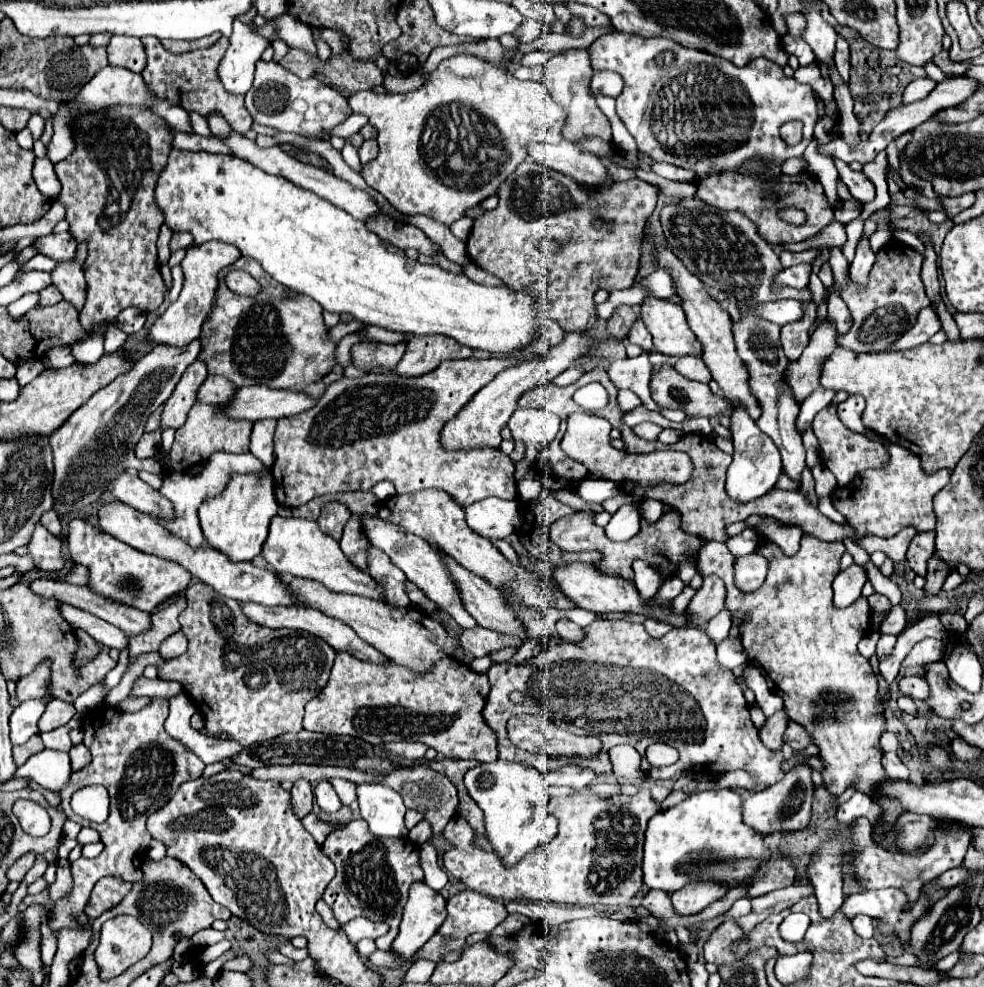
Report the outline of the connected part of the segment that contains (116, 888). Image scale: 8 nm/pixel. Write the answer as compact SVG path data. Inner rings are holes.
M104 877L96 883L96 887L92 889L92 895L86 903L86 917L88 919L96 919L100 917L104 911L112 909L114 905L118 905L124 895L130 891L130 883L126 883L124 879L116 879L116 877Z

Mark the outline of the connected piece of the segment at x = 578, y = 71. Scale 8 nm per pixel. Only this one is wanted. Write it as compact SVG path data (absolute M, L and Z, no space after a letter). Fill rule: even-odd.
M568 49L562 51L560 55L548 59L546 63L546 73L544 73L544 85L550 91L550 95L554 95L554 99L562 105L562 109L566 111L566 129L562 129L562 133L566 135L566 139L570 141L582 141L586 137L600 137L604 141L612 141L612 133L610 133L610 121L606 119L606 115L596 107L594 99L588 93L588 85L592 79L592 67L590 67L590 59L588 53L582 49Z

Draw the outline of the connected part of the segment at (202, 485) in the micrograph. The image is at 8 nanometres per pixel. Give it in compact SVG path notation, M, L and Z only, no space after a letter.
M220 451L220 453L214 453L214 455L206 461L206 469L204 469L198 477L192 477L192 475L188 475L188 473L172 473L170 477L164 479L164 485L162 485L160 493L174 503L176 515L174 515L172 521L168 521L168 519L158 519L158 523L164 525L166 529L170 529L170 533L182 537L182 539L184 539L186 543L190 543L192 547L200 547L202 541L204 541L204 535L202 535L202 529L198 527L198 507L200 507L200 503L206 501L208 497L218 495L218 493L226 487L230 475L232 475L234 471L236 471L236 473L258 473L258 471L264 473L264 471L268 471L268 469L266 469L254 455L250 455L250 453L232 455L232 453L222 453L222 451Z

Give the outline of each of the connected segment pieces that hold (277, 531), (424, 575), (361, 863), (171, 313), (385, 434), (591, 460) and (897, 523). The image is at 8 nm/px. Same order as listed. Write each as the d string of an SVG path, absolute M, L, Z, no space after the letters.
M276 515L270 523L270 535L264 543L262 555L280 575L314 579L336 593L352 593L352 595L360 595L360 597L368 597L368 599L376 599L376 601L386 601L384 587L378 585L372 575L354 567L342 553L338 541L324 535L318 529L316 521L294 519L294 517L284 519L284 517Z
M366 515L362 523L364 523L364 533L370 539L370 543L374 547L382 549L392 559L392 563L396 567L400 567L406 573L406 577L416 587L420 587L428 599L432 599L438 605L438 609L442 613L448 613L462 629L474 629L476 627L476 619L470 613L466 613L466 609L462 607L460 595L456 591L454 581L450 579L450 573L446 571L446 565L442 563L442 557L422 537L418 537L414 533L408 533L408 531L402 531L402 527L398 527L394 523L384 523L378 517L372 519L370 515Z
M354 819L344 829L330 835L322 845L322 851L332 859L338 871L324 893L324 901L332 907L340 925L362 915L370 921L388 923L390 931L380 937L376 947L390 951L390 945L398 933L404 903L408 901L408 889L412 881L422 881L424 877L420 867L420 849L404 837L374 837L364 819Z
M208 241L208 243L202 243L202 245L188 249L188 253L182 261L184 289L182 289L178 301L172 303L164 311L164 315L160 315L156 319L156 323L150 327L146 341L156 343L156 345L182 347L182 345L188 345L190 341L198 339L200 327L202 327L204 319L208 317L212 303L214 303L214 295L216 295L216 287L218 287L218 271L224 267L230 267L240 257L242 257L242 253L238 251L238 247L222 243L222 241Z
M514 357L500 359L462 359L462 361L446 361L442 367L426 373L422 377L406 379L388 373L380 375L364 375L360 379L340 379L332 383L324 397L316 403L314 409L296 415L278 419L278 427L274 433L274 483L276 483L276 499L284 507L298 507L308 503L310 499L326 493L342 493L342 491L368 491L378 481L392 481L398 495L414 493L420 489L442 489L466 507L468 503L476 503L486 497L500 499L516 499L516 481L514 481L514 463L506 453L494 447L478 447L478 449L444 449L440 443L440 433L446 421L458 415L458 411L488 385L500 371L520 363Z
M572 413L568 417L568 429L560 445L568 457L586 465L590 473L602 473L610 481L618 481L618 483L624 479L636 481L634 497L644 497L644 491L648 485L656 485L660 481L680 483L692 475L692 461L686 453L666 449L666 451L654 451L648 455L628 455L610 445L610 431L612 431L612 425L604 417L598 417L592 413Z
M886 445L888 463L880 469L866 469L854 477L850 487L838 487L832 493L832 505L846 517L846 523L854 527L856 535L876 535L876 537L892 537L902 527L912 525L916 531L932 531L934 529L934 495L946 487L950 481L948 469L938 469L932 475L926 475L918 463L918 455L908 451L906 447Z

